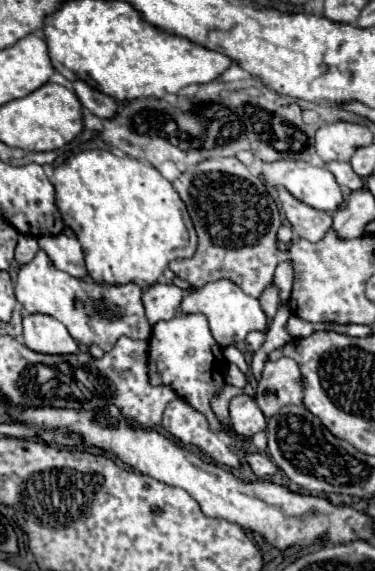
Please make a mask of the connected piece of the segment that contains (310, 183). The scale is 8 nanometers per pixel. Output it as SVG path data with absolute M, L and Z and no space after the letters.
M276 160L276 162L264 162L262 164L262 176L264 180L274 186L274 188L286 188L294 198L298 198L300 202L316 208L316 210L324 210L324 212L334 212L338 206L342 206L344 198L340 192L340 186L336 184L332 172L328 172L326 168L316 168L304 160Z

